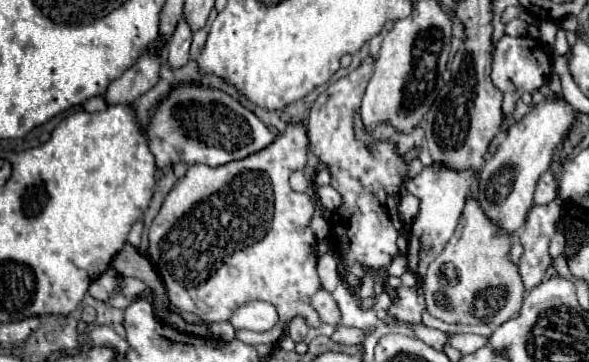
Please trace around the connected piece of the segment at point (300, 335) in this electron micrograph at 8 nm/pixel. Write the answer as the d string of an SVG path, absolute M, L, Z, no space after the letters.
M300 316L292 318L292 322L288 324L288 336L294 342L300 342L306 338L306 332L308 332L308 322L304 322L304 318L300 318Z

